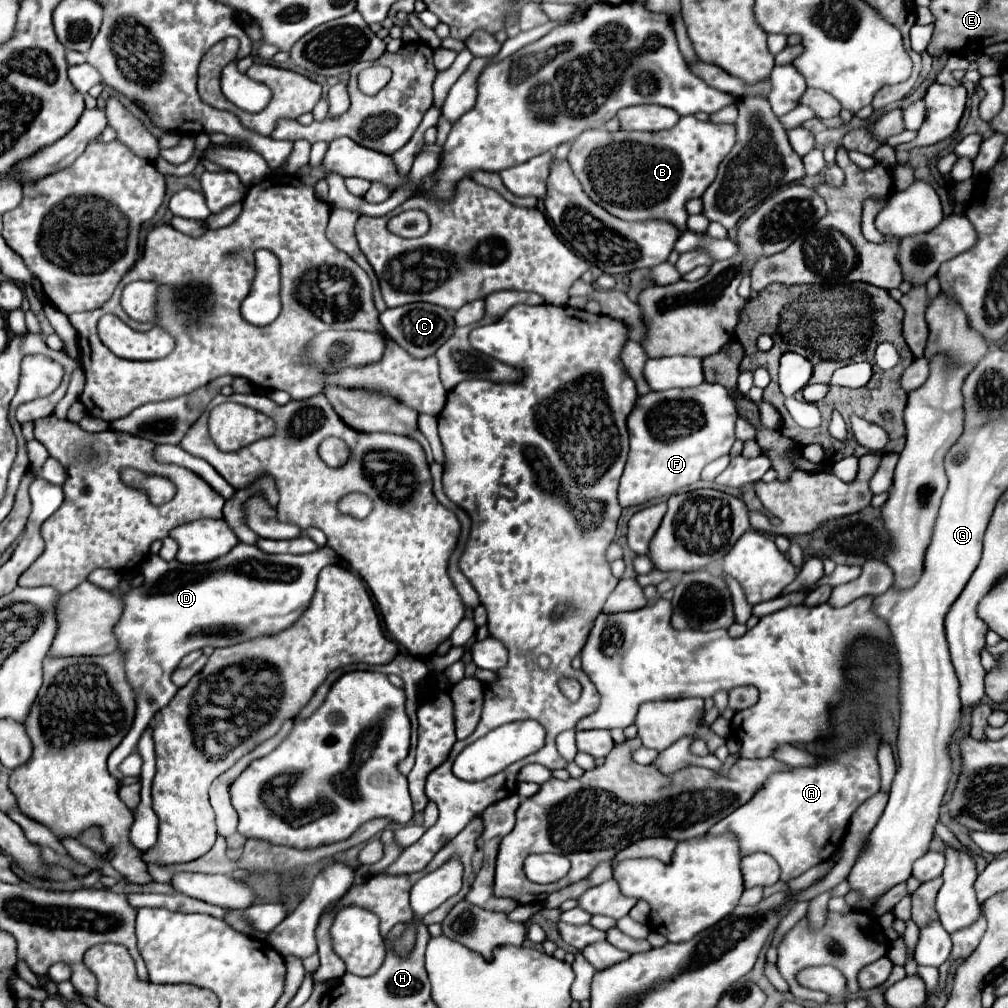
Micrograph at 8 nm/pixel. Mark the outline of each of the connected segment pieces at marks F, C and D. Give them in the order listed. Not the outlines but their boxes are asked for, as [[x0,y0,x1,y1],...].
[[619,382,737,506],[379,302,455,358],[107,542,339,782]]

